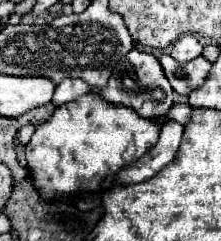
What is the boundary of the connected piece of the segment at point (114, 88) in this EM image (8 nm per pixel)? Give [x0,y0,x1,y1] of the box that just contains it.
[97,48,173,120]

